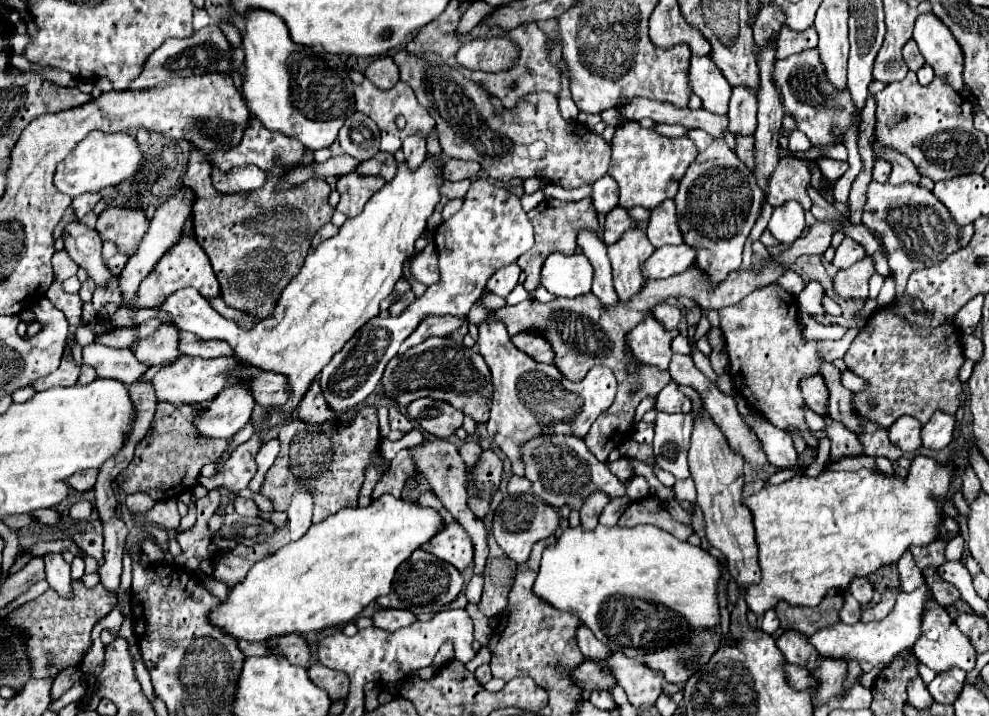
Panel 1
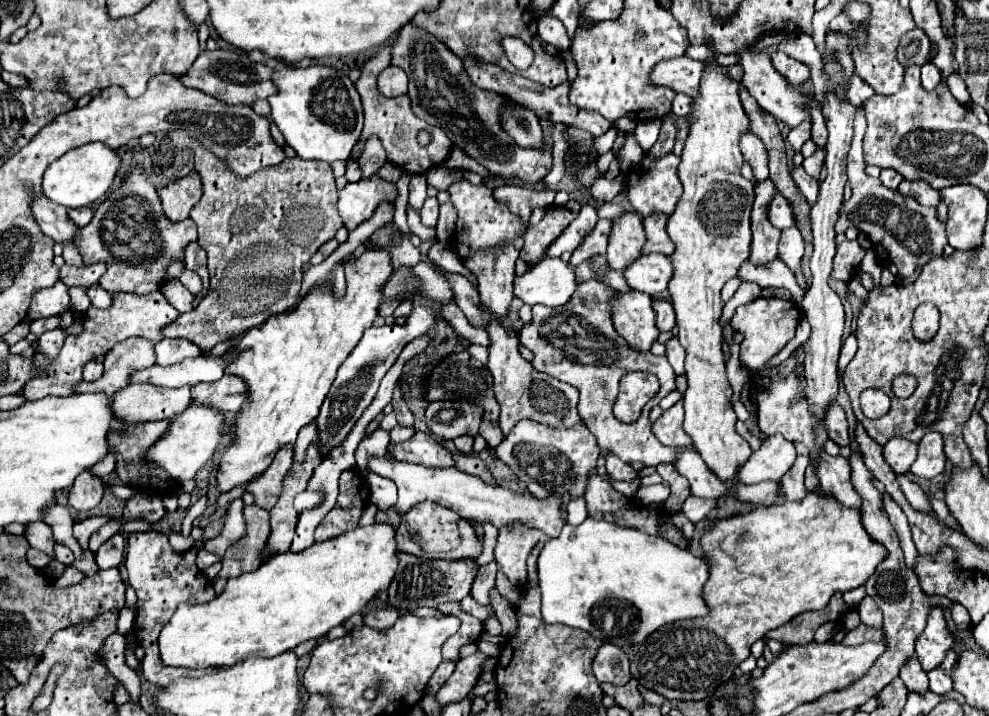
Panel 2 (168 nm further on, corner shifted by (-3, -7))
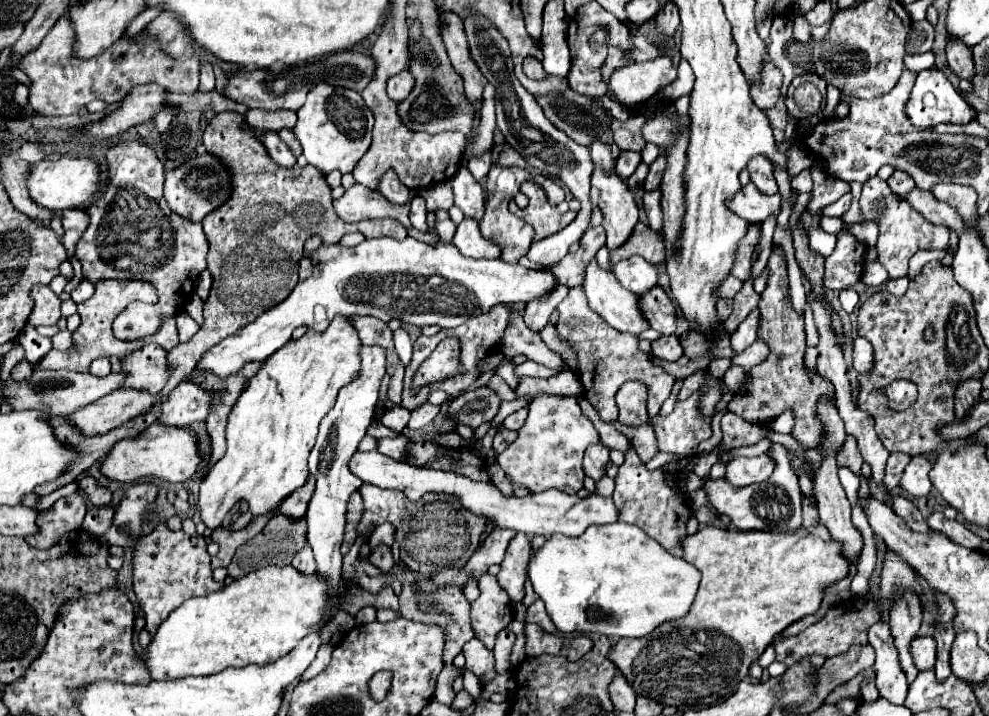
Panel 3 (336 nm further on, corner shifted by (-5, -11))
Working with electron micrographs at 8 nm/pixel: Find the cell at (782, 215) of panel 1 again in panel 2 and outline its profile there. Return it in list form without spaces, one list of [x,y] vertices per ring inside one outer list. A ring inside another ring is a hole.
[[[776,193],[770,201],[770,209],[766,211],[768,217],[770,217],[770,223],[778,229],[786,229],[786,227],[794,227],[794,215],[792,215],[792,207],[790,203],[780,195]]]

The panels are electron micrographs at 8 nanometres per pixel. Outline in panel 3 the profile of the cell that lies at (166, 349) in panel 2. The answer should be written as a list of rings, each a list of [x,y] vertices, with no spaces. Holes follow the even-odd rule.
[[[144,345],[132,353],[132,357],[122,361],[122,369],[128,373],[124,387],[150,389],[152,393],[160,393],[170,377],[168,353],[166,349],[160,349],[160,345]]]

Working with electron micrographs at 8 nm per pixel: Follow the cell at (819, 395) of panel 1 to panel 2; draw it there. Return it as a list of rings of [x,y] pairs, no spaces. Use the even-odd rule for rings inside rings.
[[[832,403],[832,405],[828,407],[828,413],[826,413],[826,427],[828,427],[830,439],[832,439],[838,447],[850,445],[852,439],[850,439],[848,419],[846,419],[844,409],[842,409],[838,403]]]

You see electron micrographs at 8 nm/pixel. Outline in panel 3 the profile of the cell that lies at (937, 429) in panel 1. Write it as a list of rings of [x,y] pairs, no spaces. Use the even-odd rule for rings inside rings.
[[[914,455],[912,461],[908,463],[904,475],[902,475],[902,481],[900,481],[900,487],[904,491],[908,491],[910,495],[928,495],[930,489],[932,489],[932,481],[928,477],[930,469],[932,469],[932,461],[924,455]]]

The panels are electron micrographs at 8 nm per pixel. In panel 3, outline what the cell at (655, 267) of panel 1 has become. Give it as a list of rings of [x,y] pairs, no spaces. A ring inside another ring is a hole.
[[[630,257],[614,265],[616,279],[620,285],[636,295],[644,295],[652,287],[658,285],[658,269],[656,265],[644,261],[642,257]]]

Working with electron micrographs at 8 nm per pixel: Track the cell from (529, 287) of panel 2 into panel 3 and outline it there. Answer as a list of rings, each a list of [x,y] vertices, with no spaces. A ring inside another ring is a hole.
[[[390,237],[382,239],[366,239],[356,247],[342,247],[342,245],[320,245],[312,255],[316,261],[314,273],[310,279],[296,285],[296,289],[290,293],[286,301],[280,305],[268,309],[262,313],[254,323],[246,325],[238,333],[226,337],[208,353],[202,355],[198,365],[190,375],[184,377],[184,381],[192,381],[194,375],[212,373],[218,379],[226,379],[230,375],[236,375],[244,369],[244,363],[252,361],[264,361],[276,349],[280,349],[286,341],[290,341],[290,335],[296,327],[306,325],[316,331],[324,331],[330,321],[338,315],[374,315],[382,321],[400,319],[402,323],[412,325],[440,325],[440,327],[458,327],[466,319],[488,313],[498,303],[530,303],[536,297],[550,297],[552,289],[558,285],[554,273],[550,269],[526,269],[522,265],[504,265],[500,259],[470,259],[458,253],[458,249],[452,243],[438,241],[436,247],[416,241],[412,237],[406,237],[404,241],[396,241]]]

